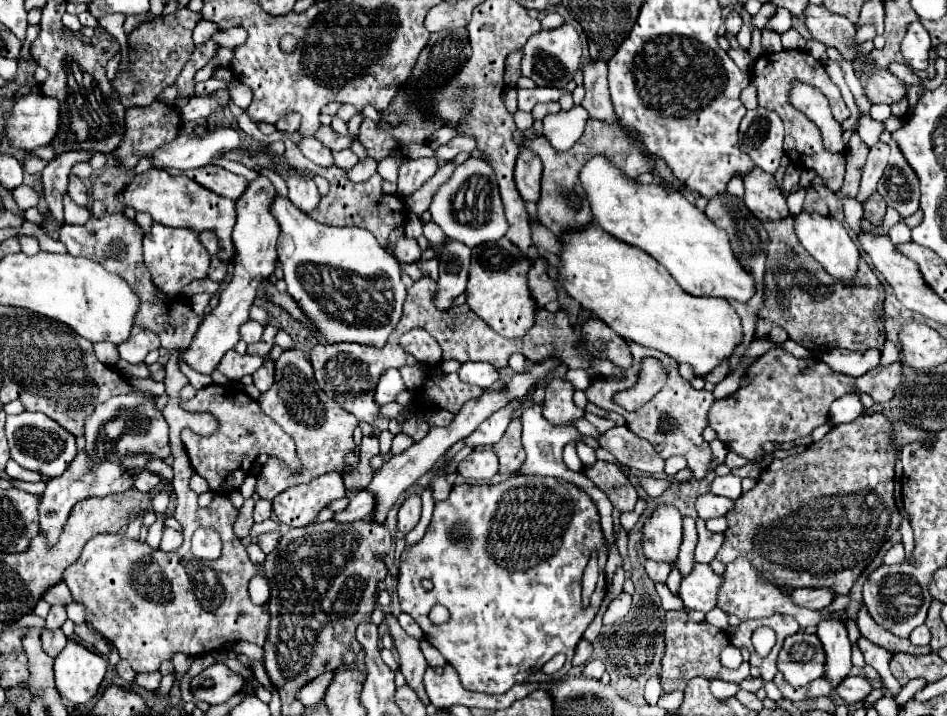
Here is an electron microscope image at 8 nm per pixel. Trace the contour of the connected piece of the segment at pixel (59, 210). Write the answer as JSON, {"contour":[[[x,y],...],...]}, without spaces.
{"contour":[[[67,151],[49,161],[49,165],[43,169],[41,181],[43,181],[43,195],[49,205],[49,213],[55,217],[59,225],[65,223],[63,219],[63,195],[67,193],[67,181],[69,171],[79,161],[89,161],[93,153],[87,151]]]}

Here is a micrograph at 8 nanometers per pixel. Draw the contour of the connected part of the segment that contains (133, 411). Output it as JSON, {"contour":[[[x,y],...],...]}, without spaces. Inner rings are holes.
{"contour":[[[141,391],[125,393],[111,397],[95,407],[95,411],[85,421],[85,439],[87,445],[63,475],[47,481],[45,491],[39,497],[39,533],[47,537],[49,547],[59,541],[63,525],[75,503],[87,497],[105,497],[113,493],[123,493],[133,487],[135,477],[127,473],[121,465],[121,459],[127,455],[149,455],[153,459],[165,459],[171,455],[169,451],[169,425],[163,413],[155,407],[153,397],[143,397]]]}

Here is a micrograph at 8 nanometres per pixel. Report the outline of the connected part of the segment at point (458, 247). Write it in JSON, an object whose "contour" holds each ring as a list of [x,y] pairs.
{"contour":[[[449,241],[439,259],[439,281],[435,291],[437,309],[451,309],[453,299],[465,291],[471,263],[471,249],[461,241]]]}

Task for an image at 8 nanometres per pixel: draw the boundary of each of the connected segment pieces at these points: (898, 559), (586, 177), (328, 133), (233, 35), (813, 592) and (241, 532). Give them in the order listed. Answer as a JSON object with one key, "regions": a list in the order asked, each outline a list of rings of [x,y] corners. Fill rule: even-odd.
{"regions":[[[[897,543],[897,545],[893,545],[893,547],[887,551],[883,563],[885,563],[885,565],[899,565],[899,563],[903,563],[903,559],[905,559],[903,543]]],[[[593,157],[585,163],[581,185],[589,195],[599,227],[615,239],[649,253],[689,295],[723,297],[741,303],[747,303],[755,295],[755,279],[733,255],[727,233],[681,193],[667,191],[657,183],[639,185],[603,157]]],[[[319,127],[319,131],[315,133],[315,139],[321,141],[327,149],[331,151],[341,151],[341,149],[347,149],[351,147],[351,139],[349,137],[343,137],[343,135],[337,135],[331,127]]],[[[233,27],[233,29],[227,29],[227,31],[219,31],[213,35],[215,41],[221,41],[223,47],[239,47],[245,43],[247,39],[247,31],[243,27]]],[[[795,589],[791,597],[797,605],[809,609],[825,609],[833,603],[835,593],[831,593],[831,589]]],[[[247,499],[243,503],[243,507],[239,509],[239,517],[235,519],[235,525],[233,525],[233,531],[235,531],[235,535],[239,539],[245,537],[245,535],[249,535],[249,531],[253,527],[253,505],[255,505],[255,501]]]]}

